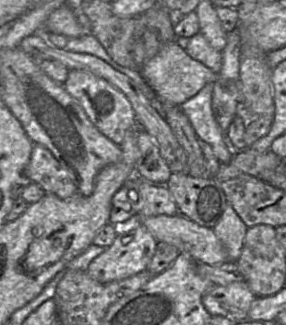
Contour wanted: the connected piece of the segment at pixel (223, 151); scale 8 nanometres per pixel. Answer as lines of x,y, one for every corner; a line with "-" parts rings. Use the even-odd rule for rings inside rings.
213,83
206,84
195,96
183,103
180,108
188,117
196,135
212,147
220,163
229,163
232,154
225,145
225,132
218,124
212,108
213,90

